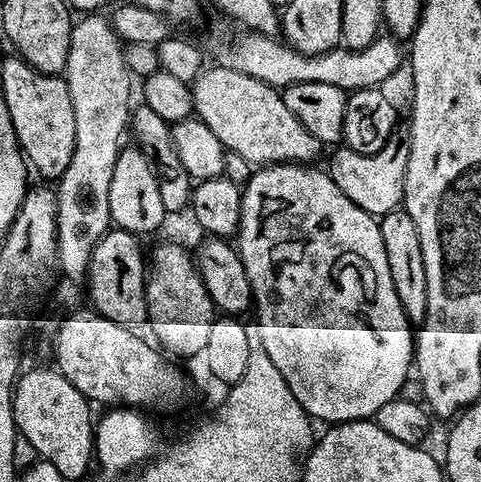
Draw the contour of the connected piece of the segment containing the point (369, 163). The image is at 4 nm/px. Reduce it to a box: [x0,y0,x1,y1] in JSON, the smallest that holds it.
[325,136,409,216]

